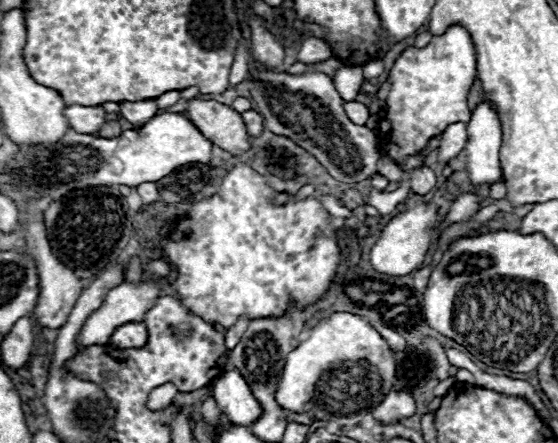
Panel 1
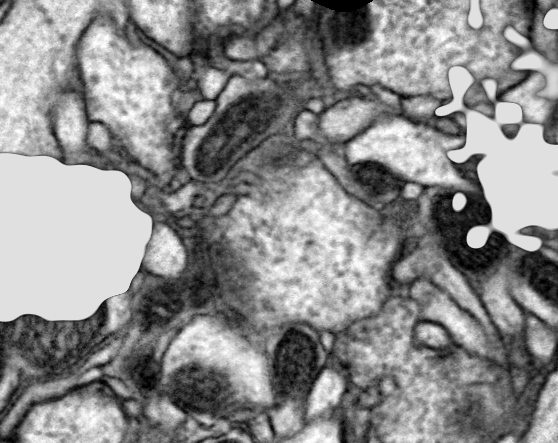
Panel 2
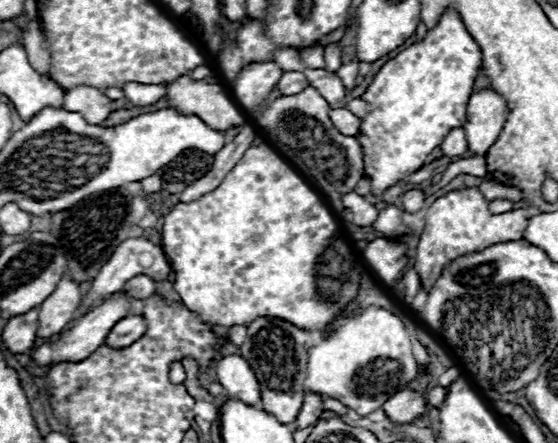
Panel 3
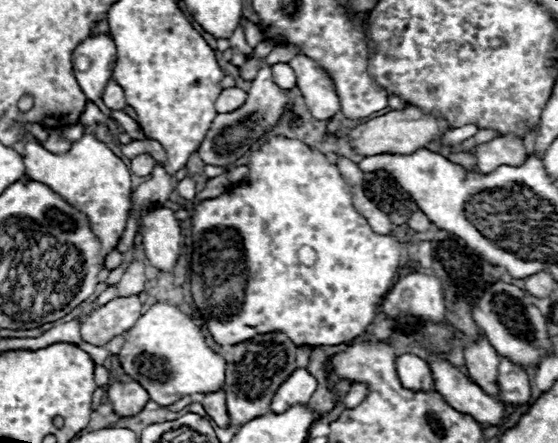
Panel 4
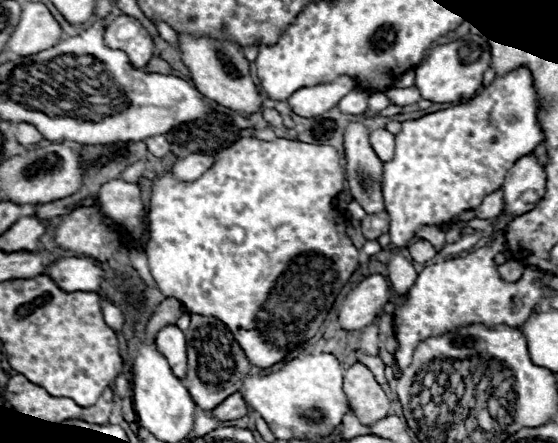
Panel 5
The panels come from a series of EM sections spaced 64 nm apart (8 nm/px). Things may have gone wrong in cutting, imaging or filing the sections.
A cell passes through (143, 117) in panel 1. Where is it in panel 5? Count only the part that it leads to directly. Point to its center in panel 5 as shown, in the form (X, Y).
(166, 31)

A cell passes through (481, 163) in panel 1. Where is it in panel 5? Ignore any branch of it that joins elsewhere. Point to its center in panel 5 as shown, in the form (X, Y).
(527, 176)

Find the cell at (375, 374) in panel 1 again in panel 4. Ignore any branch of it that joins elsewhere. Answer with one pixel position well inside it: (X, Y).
(166, 353)

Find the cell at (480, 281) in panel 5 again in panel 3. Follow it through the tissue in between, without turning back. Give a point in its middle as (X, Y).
(458, 224)

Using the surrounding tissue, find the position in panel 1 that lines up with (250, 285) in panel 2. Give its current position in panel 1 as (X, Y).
(307, 285)

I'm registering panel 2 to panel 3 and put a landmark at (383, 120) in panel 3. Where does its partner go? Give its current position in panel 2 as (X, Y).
(165, 112)

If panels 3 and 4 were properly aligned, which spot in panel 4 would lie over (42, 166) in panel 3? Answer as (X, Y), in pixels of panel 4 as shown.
(526, 224)

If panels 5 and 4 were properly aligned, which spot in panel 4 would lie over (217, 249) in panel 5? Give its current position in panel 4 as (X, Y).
(315, 279)

